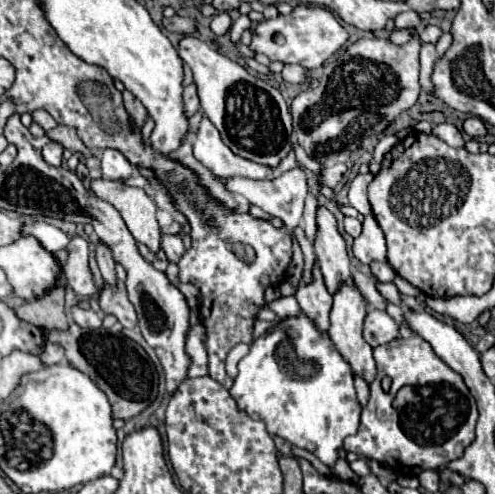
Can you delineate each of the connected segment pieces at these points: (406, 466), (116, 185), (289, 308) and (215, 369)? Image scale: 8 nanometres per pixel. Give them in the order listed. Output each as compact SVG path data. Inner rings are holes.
M412 334L410 338L398 336L390 344L374 348L374 360L378 366L378 374L370 384L370 402L362 410L358 432L344 440L344 448L358 456L378 460L384 468L392 470L396 476L420 476L420 472L424 470L438 470L446 466L450 460L460 458L464 450L474 442L474 426L478 420L476 400L466 388L462 376L454 372L442 358L438 358L430 348L430 344L426 344L426 340L422 340L416 334ZM402 386L412 386L416 394L426 402L426 416L400 416L400 412L394 410L392 400Z
M106 178L92 180L90 188L98 198L110 202L120 212L136 242L146 244L150 252L160 250L160 228L156 222L156 204L142 188L134 188L124 182L106 180Z
M288 296L288 298L278 298L274 302L270 302L266 308L274 310L278 314L278 318L286 318L286 316L298 316L300 306L296 302L296 296Z
M172 184L168 186L170 196L174 198L178 211L181 212L191 226L192 246L184 252L182 260L178 262L180 280L190 282L200 288L200 316L206 328L206 352L208 352L208 374L218 380L224 388L232 388L232 378L224 370L224 362L232 346L238 342L252 344L254 336L254 322L258 312L264 308L264 290L268 286L280 286L288 276L288 266L292 262L292 238L284 232L274 228L270 222L256 220L250 214L232 214L224 210L222 203L209 197L209 202L198 207L194 206L192 192L188 184ZM202 220L222 220L222 226L210 226ZM254 248L252 260L240 260Z

